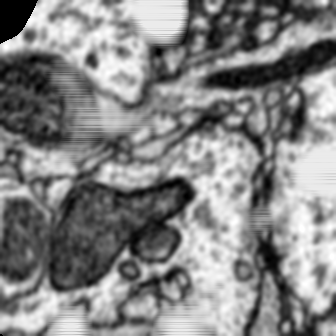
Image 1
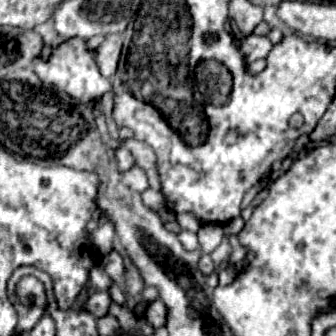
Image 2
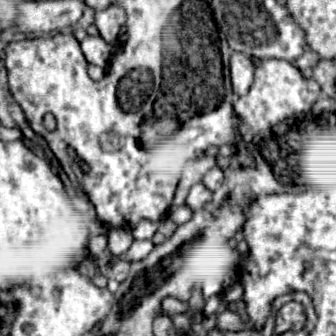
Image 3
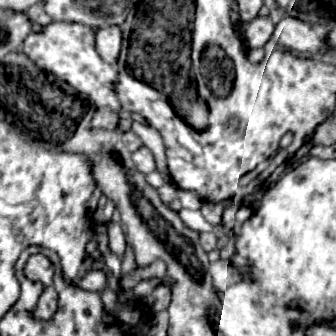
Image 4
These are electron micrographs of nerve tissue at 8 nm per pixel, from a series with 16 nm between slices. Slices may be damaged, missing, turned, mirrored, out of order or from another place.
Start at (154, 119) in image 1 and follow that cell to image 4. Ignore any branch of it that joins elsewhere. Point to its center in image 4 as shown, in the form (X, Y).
(143, 160)

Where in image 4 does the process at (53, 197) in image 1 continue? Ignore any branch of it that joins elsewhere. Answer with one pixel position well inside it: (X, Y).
(108, 40)

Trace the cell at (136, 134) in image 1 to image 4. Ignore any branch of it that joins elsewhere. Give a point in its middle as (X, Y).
(133, 142)

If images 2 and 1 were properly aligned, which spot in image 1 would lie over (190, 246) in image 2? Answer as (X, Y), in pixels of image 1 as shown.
(249, 103)

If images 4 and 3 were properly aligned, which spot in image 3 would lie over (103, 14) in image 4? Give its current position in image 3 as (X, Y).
(248, 43)

